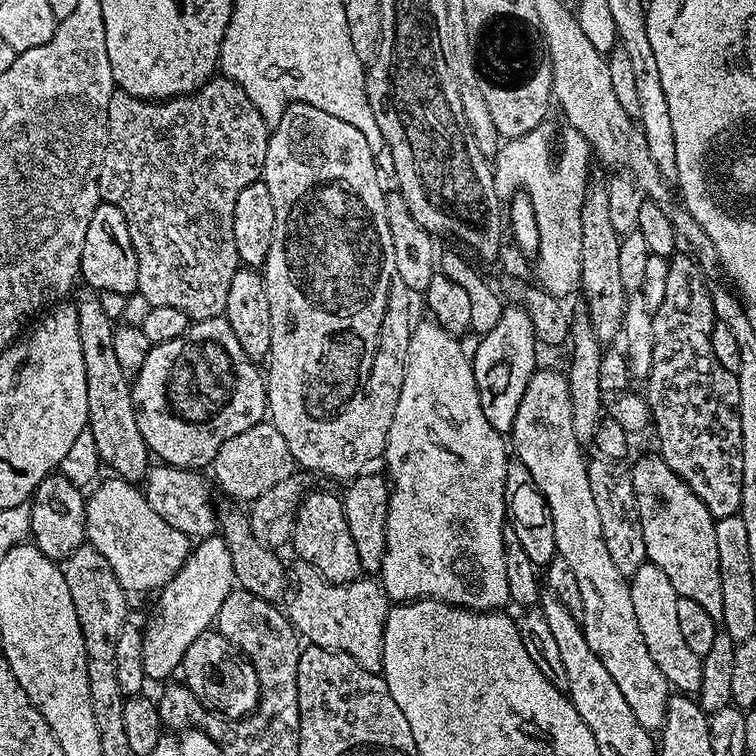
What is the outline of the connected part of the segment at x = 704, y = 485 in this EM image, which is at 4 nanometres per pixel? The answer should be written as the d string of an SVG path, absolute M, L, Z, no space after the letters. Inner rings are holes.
M677 250L673 252L668 260L666 290L659 293L658 300L660 300L660 305L655 305L652 312L653 366L646 377L646 384L648 384L646 399L650 420L654 428L656 424L656 440L660 443L658 455L664 459L666 466L670 466L670 470L674 470L674 474L678 474L678 478L682 478L686 482L686 486L690 486L690 490L694 490L694 494L698 494L698 498L702 498L702 502L706 502L706 510L710 510L713 520L718 521L727 516L737 515L742 502L742 426L740 425L740 415L738 414L738 382L736 381L736 373L726 370L726 366L722 366L722 362L718 362L718 358L714 358L714 350L710 350L712 326L717 323L716 315L712 309L712 295L709 285L704 285L704 276L700 273L702 271L701 265L691 256L692 261L687 256L687 254L689 255L687 251L684 251L685 253L683 251Z

